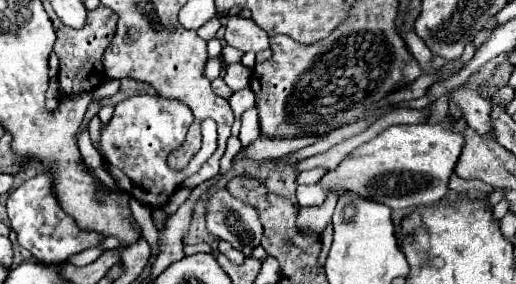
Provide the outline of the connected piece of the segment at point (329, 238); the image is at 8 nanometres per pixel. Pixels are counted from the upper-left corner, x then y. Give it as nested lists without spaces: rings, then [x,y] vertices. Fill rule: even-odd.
[[[332,222],[327,224],[325,231],[321,234],[322,249],[319,255],[319,264],[324,266],[329,249],[333,241],[333,225]]]

